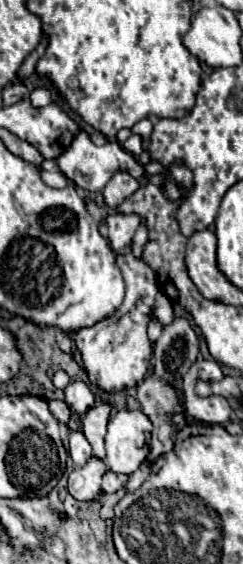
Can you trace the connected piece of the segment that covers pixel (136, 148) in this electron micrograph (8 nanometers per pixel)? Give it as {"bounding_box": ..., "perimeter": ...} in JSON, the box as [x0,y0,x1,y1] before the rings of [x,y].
{"bounding_box":[123,134,142,157],"perimeter":[[[132,134],[123,144],[123,148],[138,157],[142,151],[142,139],[139,135]]]}

